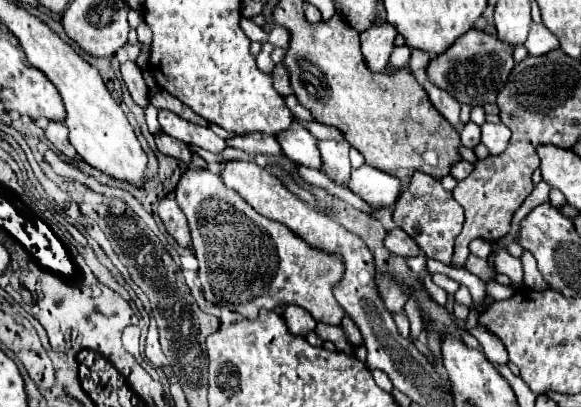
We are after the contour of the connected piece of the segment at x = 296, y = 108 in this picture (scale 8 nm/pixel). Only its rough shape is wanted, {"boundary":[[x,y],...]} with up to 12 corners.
{"boundary":[[294,94],[286,98],[288,108],[302,122],[316,122],[310,110],[296,100]]}

